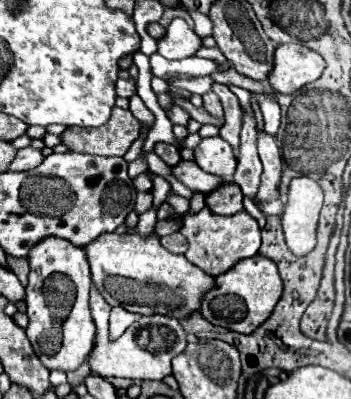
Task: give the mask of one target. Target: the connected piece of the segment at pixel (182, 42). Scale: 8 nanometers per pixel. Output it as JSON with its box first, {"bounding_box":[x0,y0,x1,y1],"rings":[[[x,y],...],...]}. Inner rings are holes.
{"bounding_box":[156,18,200,60],"rings":[[[174,18],[166,28],[166,34],[156,42],[158,54],[166,60],[182,60],[194,56],[194,52],[200,48],[200,38],[188,28],[182,18]]]}

